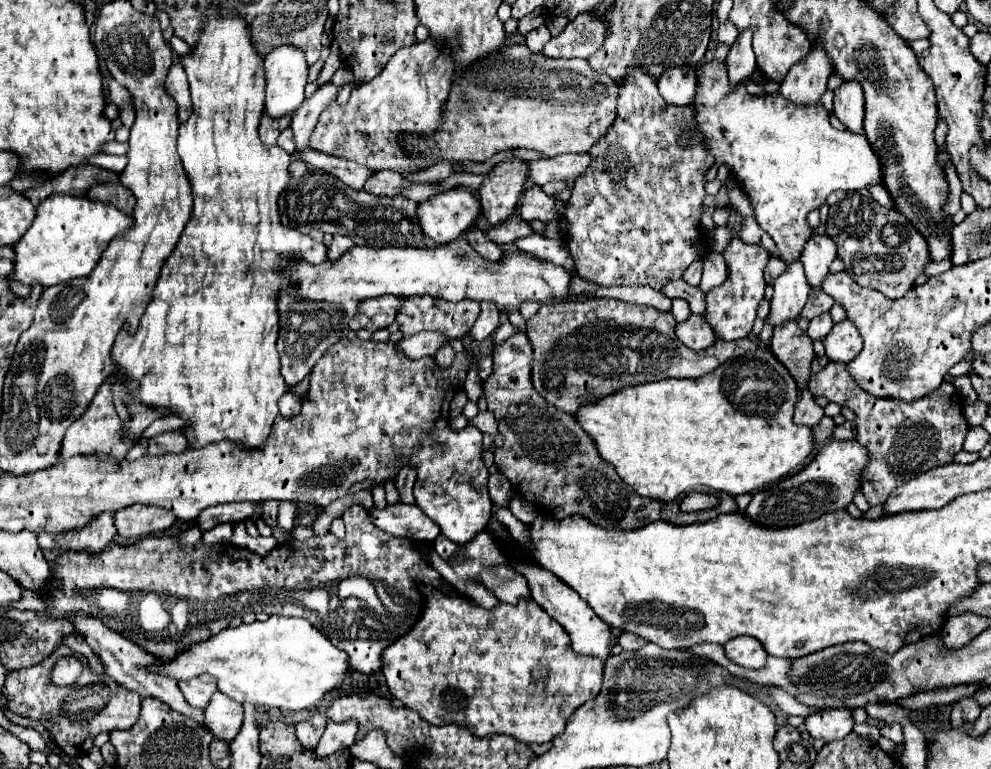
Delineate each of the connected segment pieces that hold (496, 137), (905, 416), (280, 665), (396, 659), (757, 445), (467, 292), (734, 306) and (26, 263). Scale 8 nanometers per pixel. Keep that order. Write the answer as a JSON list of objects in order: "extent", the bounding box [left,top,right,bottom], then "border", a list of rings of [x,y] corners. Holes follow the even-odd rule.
[{"extent":[424,46,620,162],"border":[[[502,46],[502,50],[488,54],[462,74],[456,74],[452,92],[444,104],[444,128],[424,140],[424,148],[428,148],[428,156],[440,156],[440,160],[470,162],[484,162],[496,152],[508,150],[510,144],[540,150],[544,156],[588,152],[614,124],[618,92],[620,84],[604,72],[596,72],[586,60],[552,60],[530,52],[528,46]]]},{"extent":[808,362,968,506],"border":[[[830,362],[824,370],[810,376],[808,388],[814,396],[826,396],[830,402],[848,406],[856,412],[856,440],[870,450],[868,468],[864,468],[862,494],[870,506],[884,504],[894,488],[912,480],[914,476],[928,472],[934,466],[952,464],[954,456],[962,450],[968,434],[968,422],[962,414],[962,404],[956,402],[956,388],[946,382],[936,392],[908,404],[894,398],[878,398],[864,392],[846,372],[842,362]]]},{"extent":[152,616,350,710],"border":[[[270,616],[266,622],[240,624],[238,628],[226,628],[212,638],[180,652],[174,660],[162,662],[162,666],[152,668],[160,674],[172,676],[174,680],[190,680],[200,674],[210,674],[218,680],[220,692],[238,700],[240,704],[258,704],[272,706],[280,710],[308,710],[328,694],[342,686],[348,676],[350,662],[348,654],[340,652],[318,628],[314,628],[304,618],[288,618],[288,616]]]},{"extent":[382,592,604,744],"border":[[[432,592],[432,600],[428,600],[428,608],[424,610],[420,624],[416,624],[416,628],[412,628],[412,632],[408,632],[408,636],[402,636],[400,640],[396,640],[396,644],[392,644],[392,648],[388,648],[388,652],[384,652],[384,668],[382,668],[382,672],[386,676],[386,684],[390,688],[390,694],[394,698],[398,698],[400,702],[404,702],[404,706],[416,710],[422,720],[426,720],[434,726],[440,726],[440,724],[466,726],[478,738],[486,738],[492,734],[506,734],[522,744],[544,744],[544,742],[552,740],[554,736],[558,736],[560,732],[564,732],[568,716],[576,708],[580,708],[584,702],[594,700],[598,696],[600,686],[602,686],[602,670],[604,670],[604,664],[600,664],[600,660],[572,652],[570,638],[564,632],[564,628],[560,628],[560,624],[556,624],[556,620],[552,620],[538,604],[510,606],[510,604],[500,602],[494,610],[484,610],[482,606],[462,600],[462,596],[444,596],[444,592]]]},{"extent":[576,350,814,502],"border":[[[754,350],[754,352],[746,352],[740,358],[732,358],[726,360],[720,368],[716,368],[714,372],[710,372],[708,376],[702,376],[700,380],[692,380],[692,378],[664,378],[664,380],[656,380],[650,384],[640,384],[636,388],[626,388],[624,392],[618,392],[616,396],[608,396],[608,400],[600,400],[600,404],[594,406],[584,406],[580,408],[580,414],[576,414],[576,420],[580,422],[580,426],[594,438],[594,442],[598,444],[598,452],[600,456],[614,464],[618,476],[630,484],[632,488],[636,488],[636,492],[640,496],[648,496],[654,500],[662,500],[662,502],[672,502],[676,500],[680,494],[686,494],[698,486],[708,486],[716,492],[726,492],[732,496],[738,494],[746,494],[746,492],[754,492],[754,490],[762,490],[762,486],[768,484],[776,484],[782,478],[790,476],[792,472],[796,472],[808,458],[808,454],[814,448],[814,436],[812,436],[812,428],[808,426],[798,426],[794,424],[792,416],[794,416],[794,406],[798,400],[798,386],[796,380],[792,378],[792,374],[788,372],[788,368],[772,354],[772,352],[762,352],[762,350]]]},{"extent":[278,238,570,386],"border":[[[464,238],[438,248],[352,246],[342,258],[326,260],[320,266],[308,264],[300,258],[290,264],[290,282],[278,294],[278,352],[282,376],[288,386],[294,386],[308,376],[320,356],[342,338],[348,322],[358,314],[358,308],[366,298],[378,298],[384,294],[428,294],[452,302],[472,298],[478,302],[488,300],[502,308],[518,308],[522,302],[552,304],[554,298],[568,296],[570,284],[570,274],[562,266],[526,252],[506,252],[500,262],[492,264],[478,256]],[[316,290],[324,292],[324,296],[318,298]],[[306,292],[310,296],[306,296]]]},{"extent":[704,204,770,340],"border":[[[726,204],[724,208],[728,208],[728,212],[730,212],[726,228],[732,232],[732,240],[728,242],[728,246],[722,252],[726,266],[728,266],[728,278],[724,280],[724,284],[706,292],[704,320],[712,326],[712,330],[716,332],[718,338],[740,340],[740,338],[748,338],[748,334],[752,332],[752,324],[756,320],[756,308],[764,300],[764,288],[766,288],[764,268],[770,260],[770,252],[766,248],[762,248],[760,244],[742,242],[740,228],[742,228],[744,216],[730,204]]]},{"extent":[8,194,132,288],"border":[[[52,194],[40,202],[32,226],[12,246],[16,258],[14,270],[10,272],[8,278],[12,282],[28,286],[40,284],[48,288],[64,280],[88,276],[98,264],[108,242],[130,224],[132,224],[130,216],[124,216],[124,212],[112,206],[88,200],[88,196],[76,198],[68,194]]]}]

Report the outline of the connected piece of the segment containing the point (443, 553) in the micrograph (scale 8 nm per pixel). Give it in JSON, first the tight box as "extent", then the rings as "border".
{"extent":[436,536,456,560],"border":[[[438,536],[438,538],[436,538],[436,552],[438,552],[438,556],[440,556],[442,560],[448,560],[448,558],[452,556],[452,552],[456,552],[456,544],[450,542],[450,540],[444,538],[444,536]]]}

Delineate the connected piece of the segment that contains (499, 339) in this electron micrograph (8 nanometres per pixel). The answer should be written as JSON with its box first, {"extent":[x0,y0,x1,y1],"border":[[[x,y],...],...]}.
{"extent":[492,322,516,348],"border":[[[504,322],[494,334],[492,334],[492,348],[494,346],[500,346],[502,342],[506,342],[510,336],[516,334],[516,328],[510,324],[510,322]]]}

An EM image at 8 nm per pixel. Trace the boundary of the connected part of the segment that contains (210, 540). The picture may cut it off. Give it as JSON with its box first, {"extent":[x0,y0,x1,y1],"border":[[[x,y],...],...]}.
{"extent":[204,524,234,544],"border":[[[220,524],[220,526],[216,526],[216,528],[212,528],[212,530],[208,530],[206,534],[204,534],[204,542],[206,544],[216,544],[216,542],[228,542],[230,538],[232,538],[232,534],[234,534],[234,524]]]}

